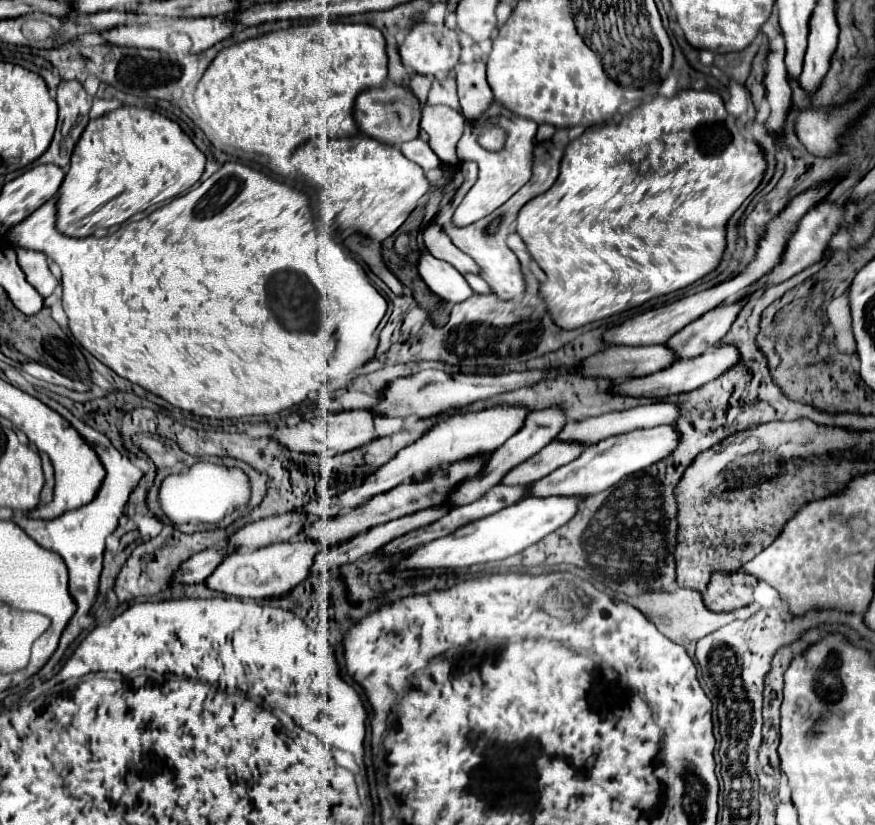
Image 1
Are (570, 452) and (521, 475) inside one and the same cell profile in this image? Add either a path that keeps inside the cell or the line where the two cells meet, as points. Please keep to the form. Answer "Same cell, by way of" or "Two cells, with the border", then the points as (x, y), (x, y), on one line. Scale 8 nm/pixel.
Same cell, by way of (546, 467)

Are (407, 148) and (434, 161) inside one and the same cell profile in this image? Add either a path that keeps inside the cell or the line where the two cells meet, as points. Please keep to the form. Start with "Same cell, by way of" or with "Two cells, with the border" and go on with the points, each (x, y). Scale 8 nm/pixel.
Same cell, by way of (423, 146)

